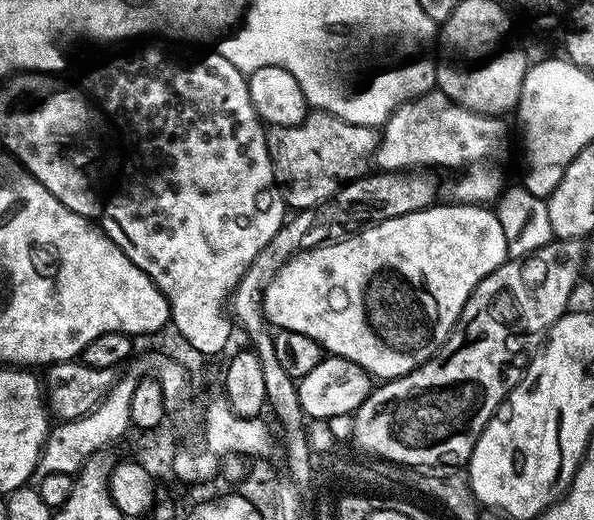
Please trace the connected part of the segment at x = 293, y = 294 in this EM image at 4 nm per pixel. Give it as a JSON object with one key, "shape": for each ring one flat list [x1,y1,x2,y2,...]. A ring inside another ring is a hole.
{"shape":[[453,205,454,207,431,206,427,210,410,212,407,215,383,218,383,223,375,227,367,226,356,235,350,236,345,241,336,243,323,243,320,247,311,247,308,251,299,251,287,261,284,266,272,277,267,285,266,292,262,295,262,313,267,324,275,323,283,327,283,332,304,333,304,337,312,337,321,345,323,352,331,356,347,359,362,367,375,380,389,381,410,375,417,367,422,367,429,359,438,354,439,349,446,344,458,320,462,318,462,310,466,302,473,295,476,285,484,281,497,267,507,262,508,252,504,229,500,229,500,221,493,210,482,205]]}

